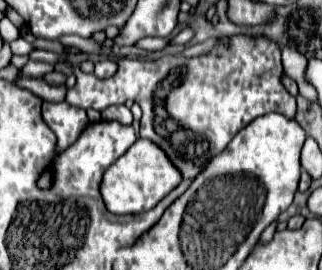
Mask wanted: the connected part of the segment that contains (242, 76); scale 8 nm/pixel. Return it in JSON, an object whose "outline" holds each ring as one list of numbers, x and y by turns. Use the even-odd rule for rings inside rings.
{"outline":[[233,36,231,48,223,48,221,44,217,44,217,48,211,54,199,56,199,58,183,58,183,56,171,56,171,54,167,54,159,60,153,60,153,62,121,58,119,70,107,80,99,80,93,74,83,74,77,68,75,70,77,86,67,90,65,102,71,106,77,106,77,108,83,108,83,110,93,108,99,112,111,104,125,104,127,100,137,102,143,110,141,130,139,130,141,138,147,138,147,140,155,142,157,146,161,146,165,150,165,154,169,154,173,164,177,164,181,168,183,178,195,178,207,166,207,162,213,156,217,156,219,152,223,152,227,148,227,144,233,140,233,136,241,128,245,128,251,120,255,120,257,116,263,116,271,110,277,110,289,118,295,116,295,98,281,84,281,74,283,74,281,50,277,48,275,42,271,42,267,38],[167,80,175,86,165,96,157,98,157,94,155,94,157,86]]}

